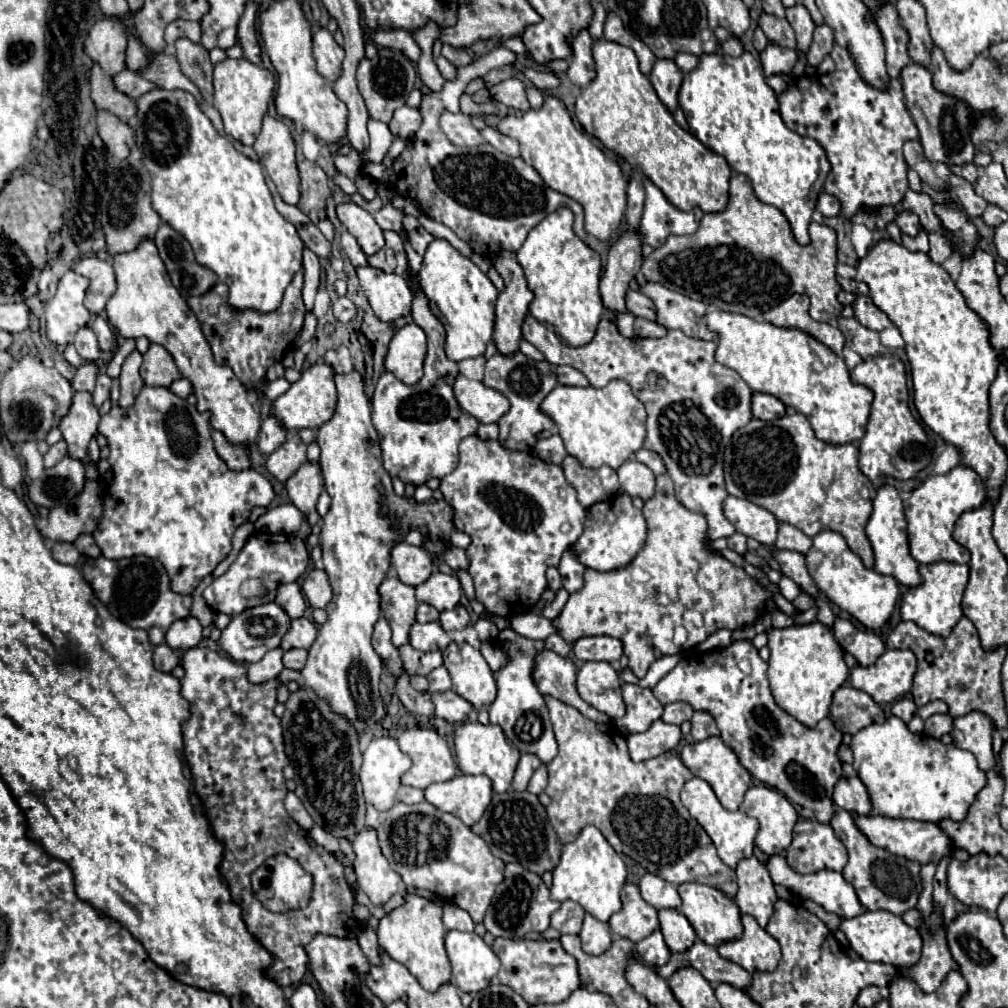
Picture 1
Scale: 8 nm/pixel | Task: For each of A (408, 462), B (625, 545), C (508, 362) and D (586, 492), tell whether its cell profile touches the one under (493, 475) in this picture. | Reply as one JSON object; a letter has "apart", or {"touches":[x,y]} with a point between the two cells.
{"A":{"touches":[458,454]},"B":{"touches":[583,526]},"C":{"touches":[512,450]},"D":{"touches":[573,488]}}

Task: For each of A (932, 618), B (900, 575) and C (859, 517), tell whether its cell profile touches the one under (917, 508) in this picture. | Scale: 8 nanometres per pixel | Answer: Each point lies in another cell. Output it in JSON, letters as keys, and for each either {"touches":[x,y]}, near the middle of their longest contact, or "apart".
{"A":{"touches":[943,561]},"B":{"touches":[906,534]},"C":"apart"}

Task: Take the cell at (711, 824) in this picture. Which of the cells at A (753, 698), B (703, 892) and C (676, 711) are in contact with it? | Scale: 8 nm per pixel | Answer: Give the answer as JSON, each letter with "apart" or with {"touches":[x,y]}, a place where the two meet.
{"A":"apart","B":"apart","C":"apart"}

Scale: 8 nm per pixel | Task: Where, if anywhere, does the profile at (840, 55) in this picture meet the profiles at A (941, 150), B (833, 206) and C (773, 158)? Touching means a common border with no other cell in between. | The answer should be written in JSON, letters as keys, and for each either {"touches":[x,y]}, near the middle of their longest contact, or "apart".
{"A":{"touches":[907,109]},"B":{"touches":[835,198]},"C":{"touches":[808,137]}}

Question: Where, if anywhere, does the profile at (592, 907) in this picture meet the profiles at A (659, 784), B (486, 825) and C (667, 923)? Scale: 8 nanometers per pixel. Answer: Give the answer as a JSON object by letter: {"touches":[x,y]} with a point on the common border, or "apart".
{"A":{"touches":[600,833]},"B":{"touches":[559,858]},"C":"apart"}

